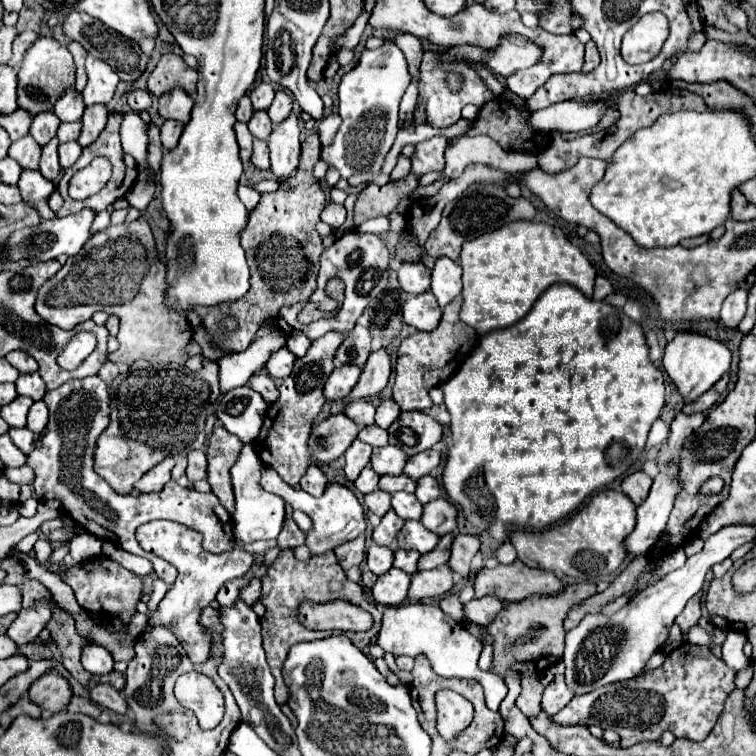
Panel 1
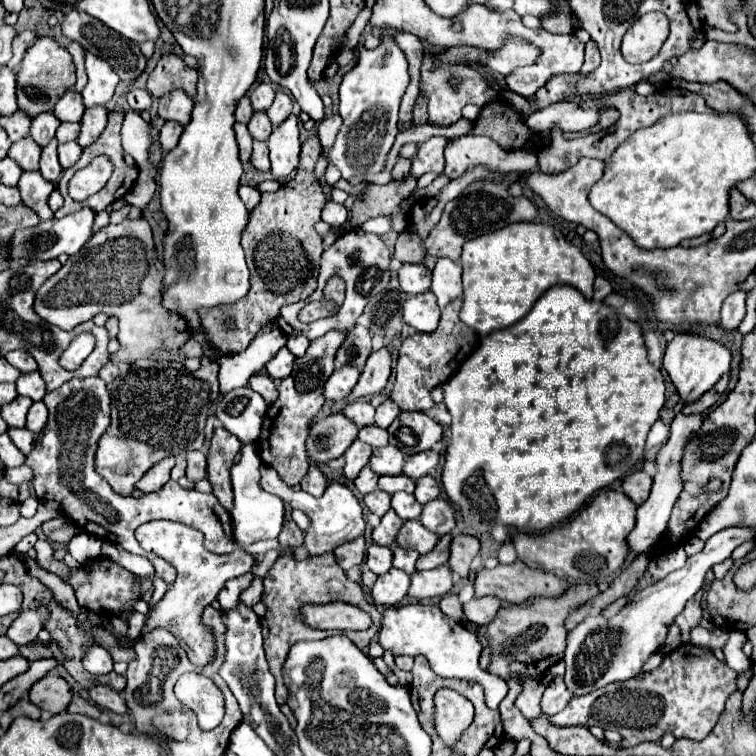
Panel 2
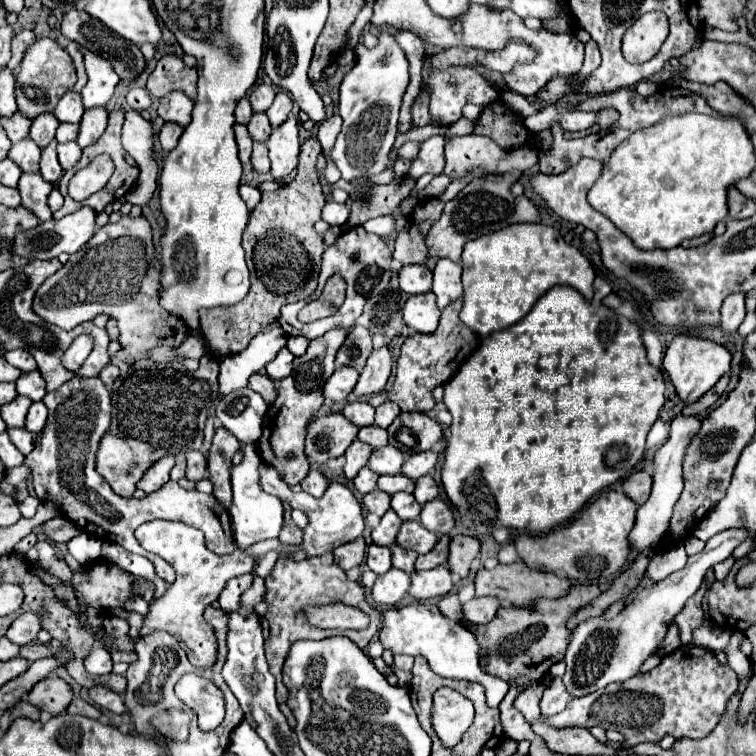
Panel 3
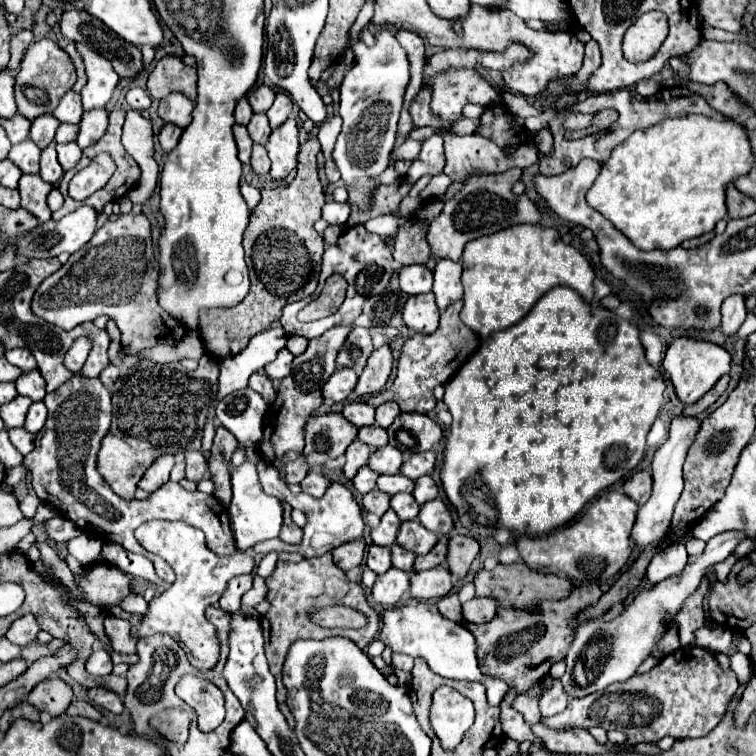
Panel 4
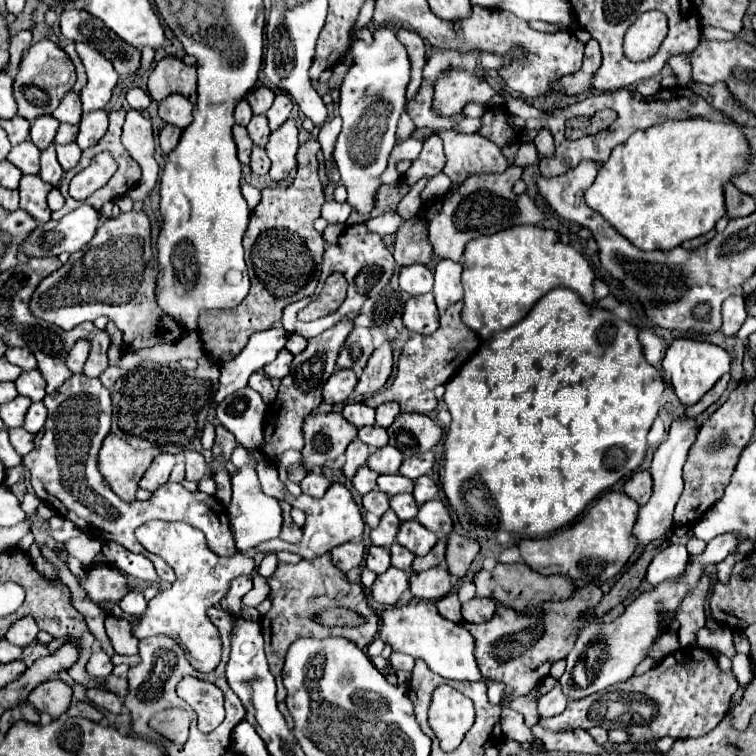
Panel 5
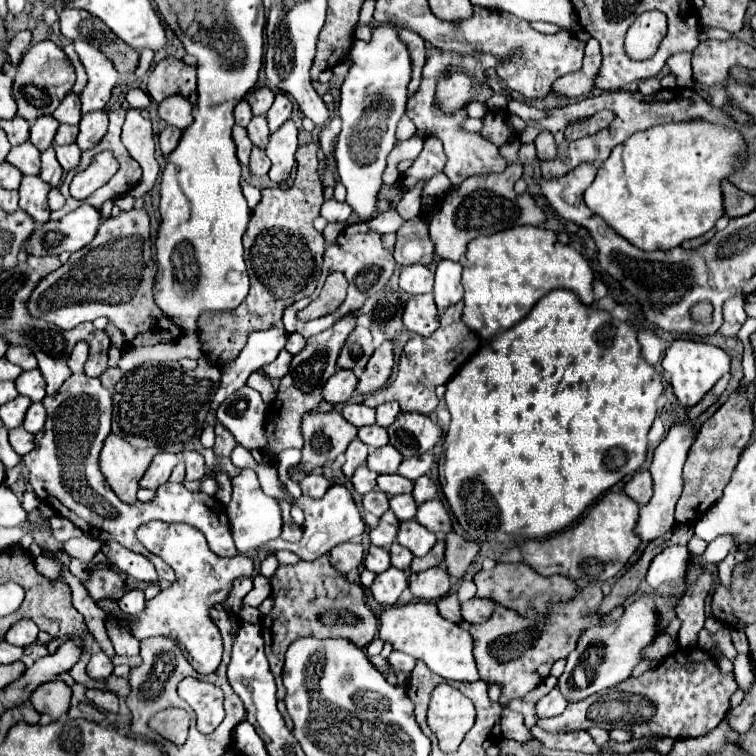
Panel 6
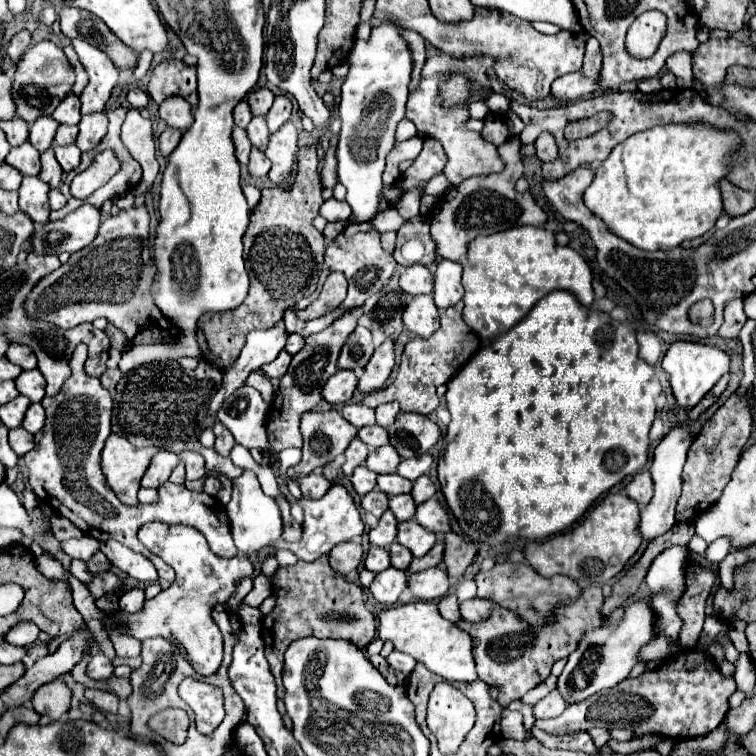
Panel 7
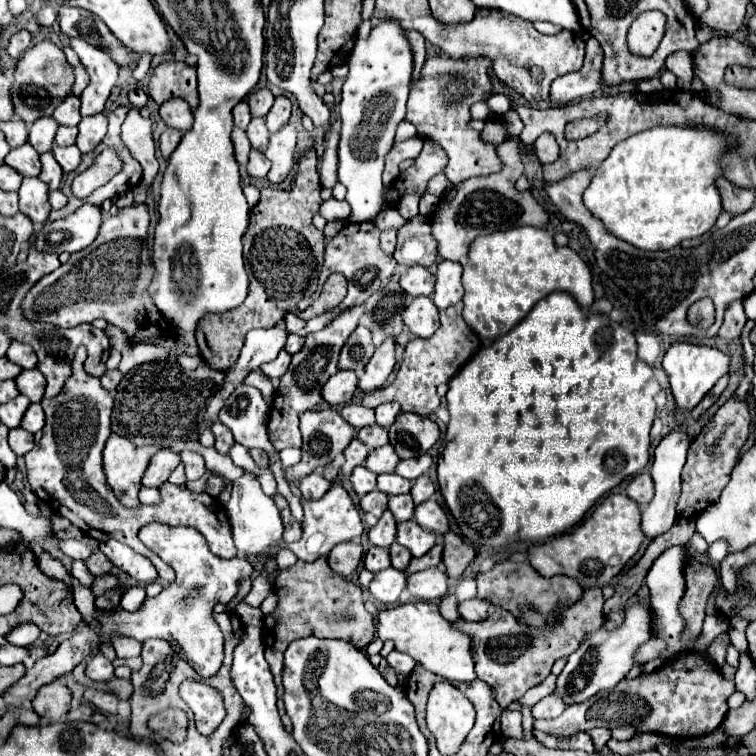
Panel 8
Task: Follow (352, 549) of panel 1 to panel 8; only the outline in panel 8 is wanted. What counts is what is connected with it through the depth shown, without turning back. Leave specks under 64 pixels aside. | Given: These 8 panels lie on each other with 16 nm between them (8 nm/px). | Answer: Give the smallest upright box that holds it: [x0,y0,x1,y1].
[328,542,362,576]

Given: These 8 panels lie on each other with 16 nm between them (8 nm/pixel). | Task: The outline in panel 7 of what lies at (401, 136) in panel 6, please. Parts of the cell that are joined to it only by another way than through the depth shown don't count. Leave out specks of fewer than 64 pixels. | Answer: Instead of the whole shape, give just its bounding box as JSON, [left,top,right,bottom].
[396,116,418,142]

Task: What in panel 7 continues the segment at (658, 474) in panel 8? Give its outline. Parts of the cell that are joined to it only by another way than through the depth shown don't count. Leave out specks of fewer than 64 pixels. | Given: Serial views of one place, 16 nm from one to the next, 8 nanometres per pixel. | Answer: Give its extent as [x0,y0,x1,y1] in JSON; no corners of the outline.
[638,424,694,540]

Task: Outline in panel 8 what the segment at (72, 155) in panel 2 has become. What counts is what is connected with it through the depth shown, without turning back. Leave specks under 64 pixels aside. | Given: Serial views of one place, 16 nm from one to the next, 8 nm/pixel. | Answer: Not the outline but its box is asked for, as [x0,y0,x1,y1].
[52,144,80,174]

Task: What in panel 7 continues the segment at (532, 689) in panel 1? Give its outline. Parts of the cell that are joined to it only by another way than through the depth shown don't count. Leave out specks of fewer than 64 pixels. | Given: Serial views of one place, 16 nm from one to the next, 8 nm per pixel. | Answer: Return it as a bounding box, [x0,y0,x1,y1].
[508,699,536,732]

